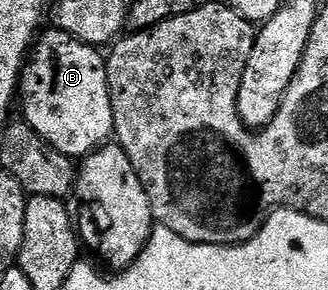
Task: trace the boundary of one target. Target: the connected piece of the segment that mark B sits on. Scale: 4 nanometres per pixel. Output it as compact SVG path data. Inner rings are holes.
M50 28L49 31L47 30L48 29L34 41L25 68L21 72L21 81L19 83L19 110L21 106L22 112L25 113L22 114L23 121L31 128L35 128L35 132L39 132L39 136L43 136L43 140L47 140L47 144L51 144L51 148L59 148L59 152L63 152L69 158L80 160L84 158L86 154L92 154L94 150L101 149L102 146L106 145L106 143L114 137L111 92L109 91L109 85L107 84L107 68L105 67L107 58L98 47L88 46L86 42L81 42L75 36L71 36L67 32L63 32L56 28Z

